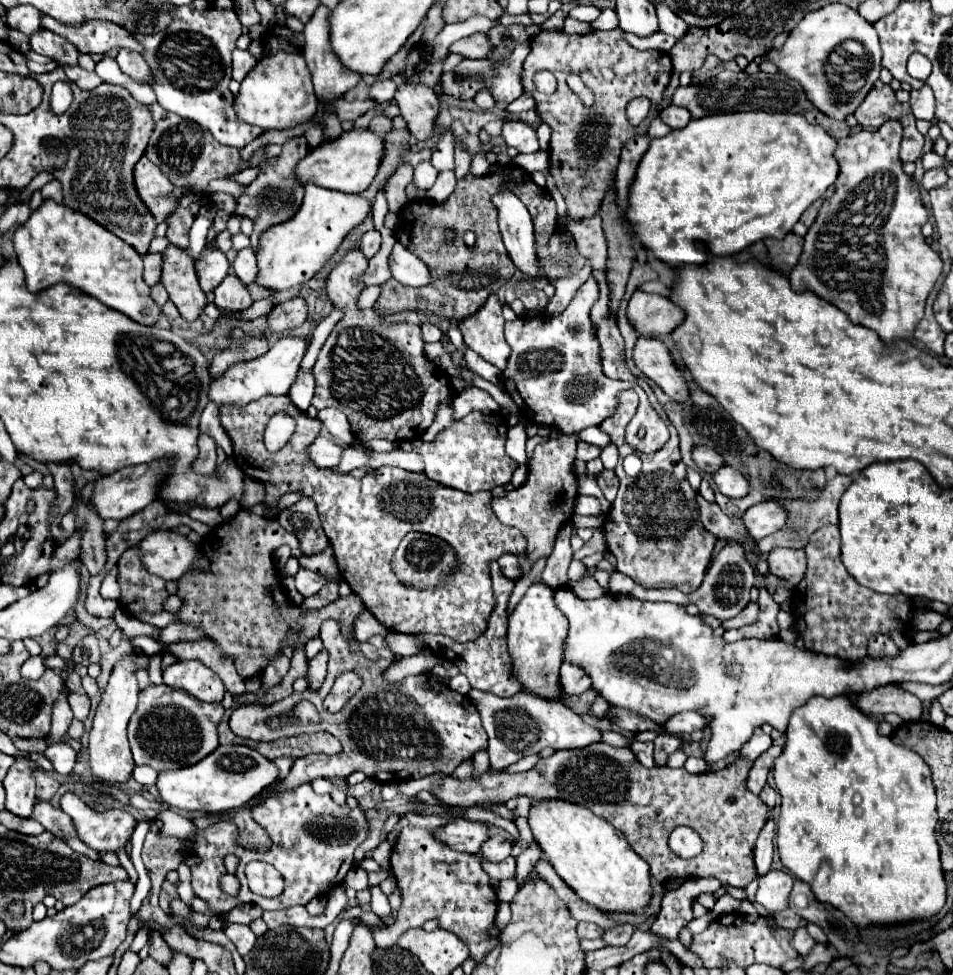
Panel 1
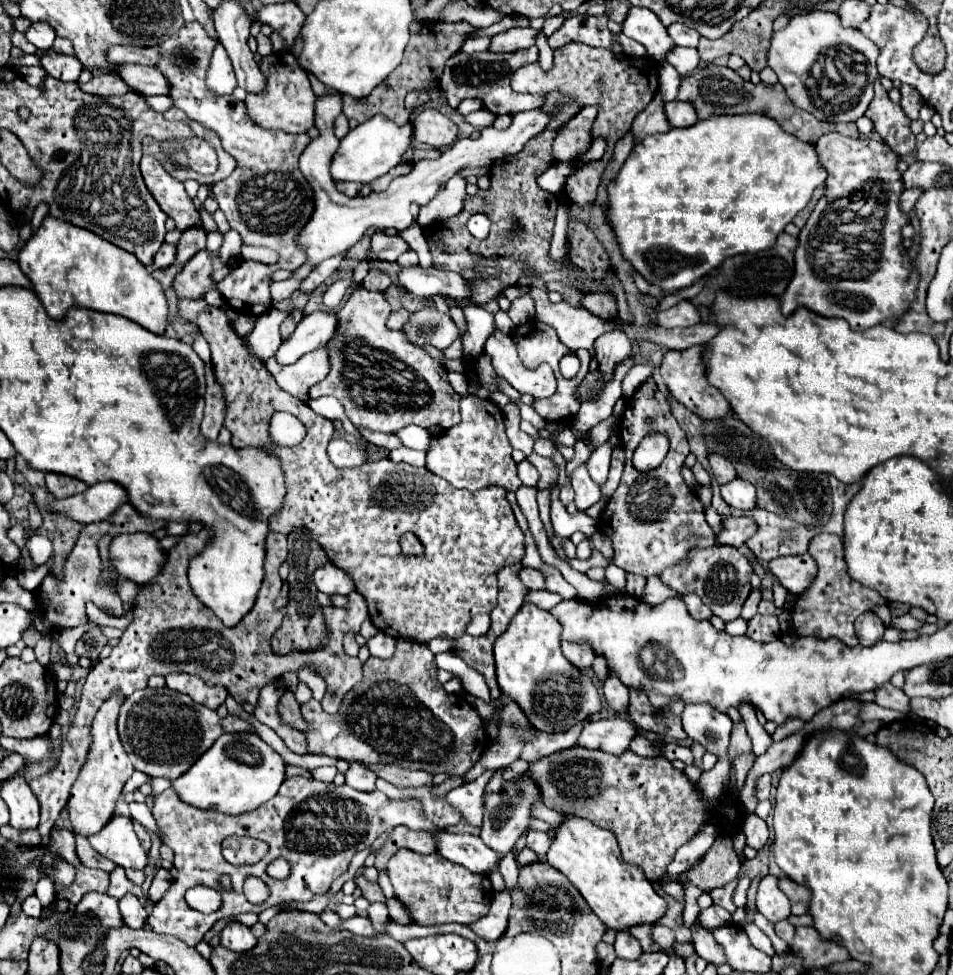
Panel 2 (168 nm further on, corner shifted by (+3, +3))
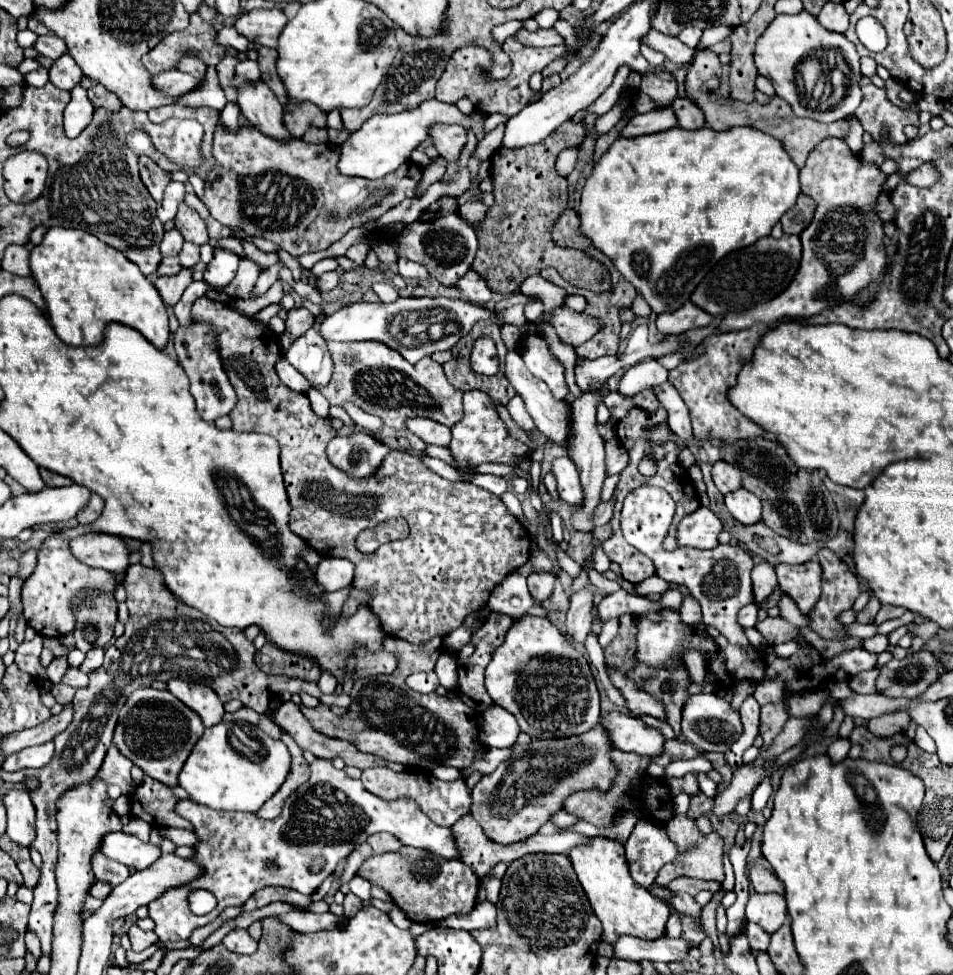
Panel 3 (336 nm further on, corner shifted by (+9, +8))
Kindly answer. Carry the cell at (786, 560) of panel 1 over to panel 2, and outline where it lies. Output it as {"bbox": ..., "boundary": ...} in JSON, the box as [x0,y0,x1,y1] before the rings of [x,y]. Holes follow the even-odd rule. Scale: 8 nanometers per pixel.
{"bbox":[769,554,817,596],"boundary":[[[809,554],[781,556],[769,562],[769,570],[791,594],[799,596],[809,590],[817,572],[817,562]]]}

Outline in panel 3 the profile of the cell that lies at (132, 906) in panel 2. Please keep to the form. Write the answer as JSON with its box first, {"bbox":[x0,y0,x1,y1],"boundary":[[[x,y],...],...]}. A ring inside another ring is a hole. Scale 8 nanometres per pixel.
{"bbox":[127,925,159,951],"boundary":[[[131,925],[131,927],[127,929],[127,935],[129,935],[131,945],[133,945],[135,951],[143,951],[143,949],[147,949],[149,945],[153,945],[155,941],[159,941],[153,931],[151,931],[151,933],[145,933],[145,931],[141,931],[137,925]]]}

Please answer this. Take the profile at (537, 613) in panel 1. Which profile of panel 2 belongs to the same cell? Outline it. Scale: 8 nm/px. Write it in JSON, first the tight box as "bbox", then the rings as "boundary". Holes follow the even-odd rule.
{"bbox":[495,604,603,732],"boundary":[[[523,604],[509,628],[495,640],[495,670],[501,694],[517,702],[531,726],[539,732],[567,732],[575,724],[599,714],[603,708],[591,676],[583,676],[567,658],[563,658],[559,620],[533,604]],[[571,678],[573,682],[565,682]]]}

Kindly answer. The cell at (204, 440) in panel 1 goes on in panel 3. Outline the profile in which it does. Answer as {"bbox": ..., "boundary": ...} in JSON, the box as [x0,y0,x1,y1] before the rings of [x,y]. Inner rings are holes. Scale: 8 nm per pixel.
{"bbox":[173,323,237,421],"boundary":[[[193,323],[191,327],[179,327],[173,333],[173,341],[175,341],[177,357],[179,357],[185,373],[189,375],[191,395],[197,401],[197,411],[199,411],[201,419],[215,421],[215,419],[227,415],[235,407],[237,397],[235,397],[235,391],[223,371],[221,359],[217,359],[217,349],[213,345],[213,331],[207,325]]]}

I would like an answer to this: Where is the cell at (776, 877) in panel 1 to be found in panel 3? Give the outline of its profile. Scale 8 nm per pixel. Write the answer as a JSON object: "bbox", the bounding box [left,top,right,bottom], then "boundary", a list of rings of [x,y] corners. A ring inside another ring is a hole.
{"bbox":[747,893,787,933],"boundary":[[[751,893],[747,903],[747,921],[759,923],[767,933],[777,931],[787,915],[785,897],[779,893]]]}

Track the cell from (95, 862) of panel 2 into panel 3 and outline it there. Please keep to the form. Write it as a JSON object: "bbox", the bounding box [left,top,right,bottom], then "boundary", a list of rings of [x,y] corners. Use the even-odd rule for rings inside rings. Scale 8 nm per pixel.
{"bbox":[91,851,129,887],"boundary":[[[95,851],[95,853],[93,853],[91,867],[93,867],[95,877],[97,877],[99,881],[111,883],[111,887],[123,883],[123,881],[129,877],[129,869],[127,869],[123,863],[113,861],[113,859],[107,859],[101,851]]]}

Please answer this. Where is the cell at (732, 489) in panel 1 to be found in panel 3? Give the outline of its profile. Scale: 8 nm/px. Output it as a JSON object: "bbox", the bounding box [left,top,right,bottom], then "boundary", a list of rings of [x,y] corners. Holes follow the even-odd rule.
{"bbox":[725,487,761,525],"boundary":[[[743,487],[727,493],[725,505],[727,505],[729,513],[743,525],[753,525],[761,519],[761,501]]]}

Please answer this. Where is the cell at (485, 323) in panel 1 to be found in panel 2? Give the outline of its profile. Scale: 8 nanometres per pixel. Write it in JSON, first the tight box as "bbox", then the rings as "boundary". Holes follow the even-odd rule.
{"bbox":[485,332,555,398],"boundary":[[[493,332],[485,342],[487,354],[493,358],[495,372],[505,378],[517,392],[529,394],[533,398],[549,398],[555,394],[555,376],[549,366],[543,366],[543,372],[529,370],[521,364],[517,356],[517,348],[511,336],[503,332]]]}

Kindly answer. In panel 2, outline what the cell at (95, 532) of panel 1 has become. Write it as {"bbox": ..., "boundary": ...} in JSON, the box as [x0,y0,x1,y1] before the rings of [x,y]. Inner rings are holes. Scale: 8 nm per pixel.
{"bbox":[45,474,87,498],"boundary":[[[47,474],[45,476],[45,482],[47,482],[47,488],[49,492],[55,496],[55,498],[67,498],[67,496],[73,496],[77,492],[83,492],[87,490],[87,484],[83,484],[81,480],[73,480],[69,476],[61,476],[61,474]]]}

